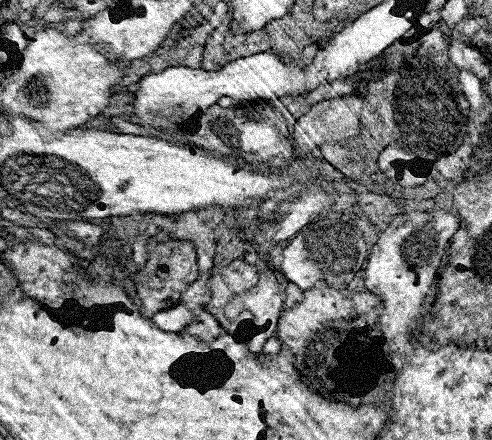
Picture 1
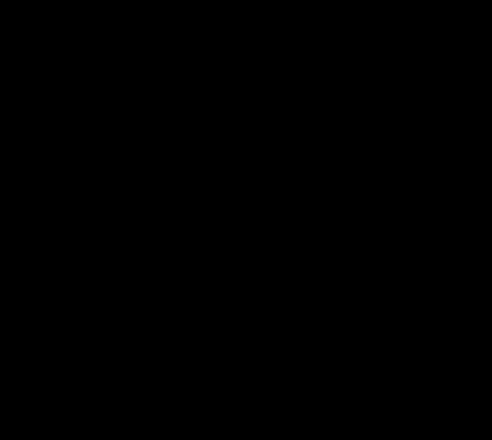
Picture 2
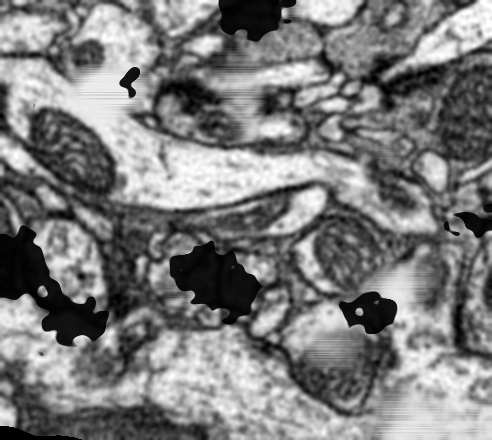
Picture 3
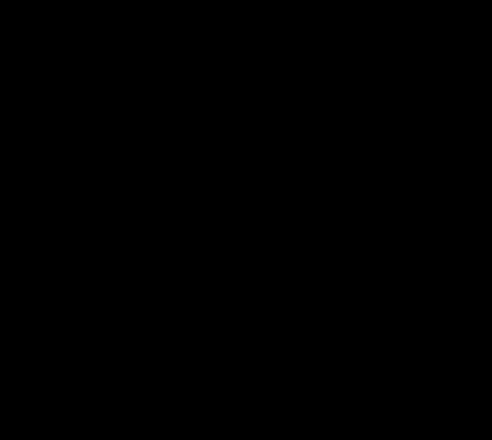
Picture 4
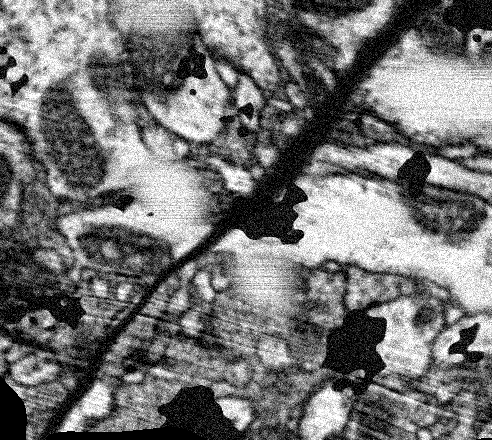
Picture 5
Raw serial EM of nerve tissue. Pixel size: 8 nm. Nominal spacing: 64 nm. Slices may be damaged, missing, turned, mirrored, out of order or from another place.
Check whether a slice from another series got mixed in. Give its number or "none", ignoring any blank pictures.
none

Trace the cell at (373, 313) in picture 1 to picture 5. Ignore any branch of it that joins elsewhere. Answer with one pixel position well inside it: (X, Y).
(165, 146)

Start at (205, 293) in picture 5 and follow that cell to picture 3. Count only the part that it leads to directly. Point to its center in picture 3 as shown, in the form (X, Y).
(337, 103)

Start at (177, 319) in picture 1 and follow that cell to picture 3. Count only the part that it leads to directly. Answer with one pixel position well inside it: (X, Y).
(173, 301)

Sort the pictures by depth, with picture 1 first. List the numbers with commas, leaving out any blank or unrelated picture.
1, 3, 5

